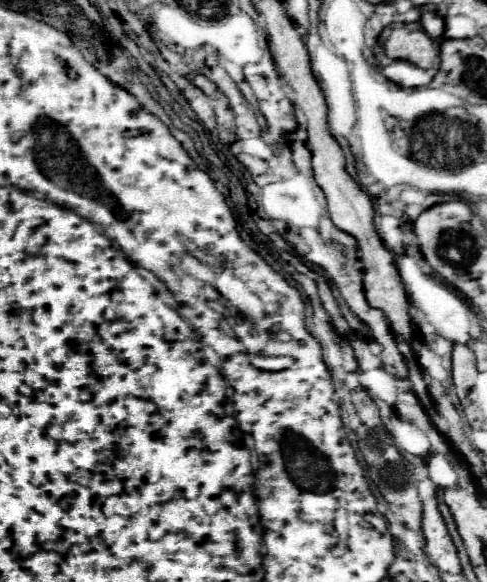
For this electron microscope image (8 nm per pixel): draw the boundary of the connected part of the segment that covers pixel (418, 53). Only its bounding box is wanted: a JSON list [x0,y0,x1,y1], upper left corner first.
[383,27,439,69]

